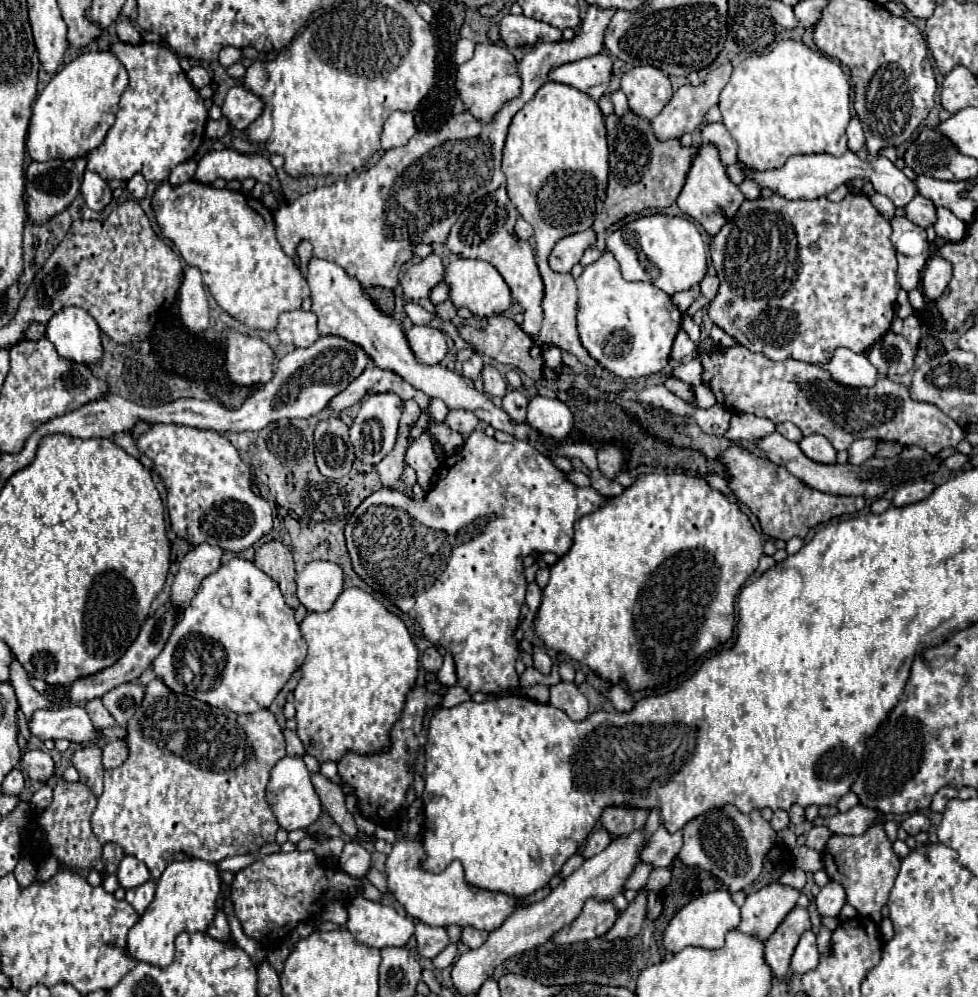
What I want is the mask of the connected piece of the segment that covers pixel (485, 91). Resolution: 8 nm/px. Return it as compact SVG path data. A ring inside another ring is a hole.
M478 43L474 57L458 67L456 91L464 103L464 109L480 123L490 123L494 115L512 99L520 95L522 79L514 55L500 43Z

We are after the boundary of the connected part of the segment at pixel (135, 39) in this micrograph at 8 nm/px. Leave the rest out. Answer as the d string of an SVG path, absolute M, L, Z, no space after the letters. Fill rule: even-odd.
M124 19L124 21L118 23L118 39L124 41L124 43L132 43L132 45L142 43L142 35L140 35L140 31L136 31L134 25L132 25L128 19Z

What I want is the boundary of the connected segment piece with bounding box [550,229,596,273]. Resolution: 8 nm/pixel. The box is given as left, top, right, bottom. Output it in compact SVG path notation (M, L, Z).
M586 229L582 233L574 233L560 239L550 253L550 267L554 267L554 271L570 273L570 269L580 261L584 251L594 243L596 243L594 229Z

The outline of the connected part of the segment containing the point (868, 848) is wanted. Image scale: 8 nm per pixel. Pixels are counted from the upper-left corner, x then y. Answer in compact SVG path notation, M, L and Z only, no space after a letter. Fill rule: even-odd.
M876 823L866 835L832 835L824 851L824 867L832 881L846 887L848 903L864 917L880 923L880 909L886 905L894 879L900 871L900 859L892 851L892 843L886 839L882 823Z

